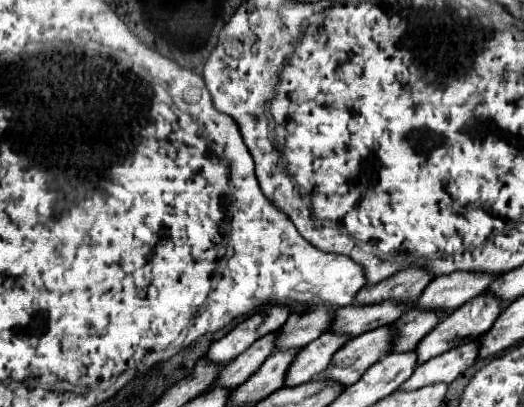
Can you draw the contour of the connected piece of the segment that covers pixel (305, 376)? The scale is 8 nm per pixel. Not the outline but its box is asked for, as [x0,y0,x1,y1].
[286,331,348,387]

